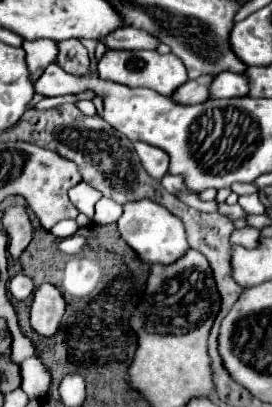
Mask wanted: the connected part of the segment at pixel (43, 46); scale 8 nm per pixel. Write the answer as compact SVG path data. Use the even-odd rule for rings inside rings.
M32 40L32 42L24 42L24 50L26 50L28 68L32 72L32 80L36 80L40 72L44 72L44 68L56 60L58 42L56 40Z

